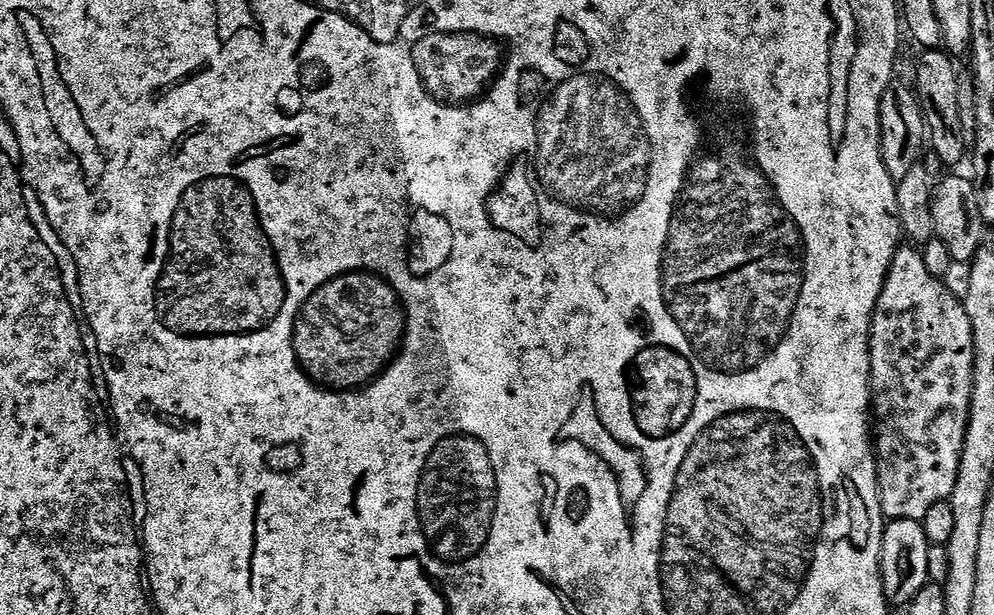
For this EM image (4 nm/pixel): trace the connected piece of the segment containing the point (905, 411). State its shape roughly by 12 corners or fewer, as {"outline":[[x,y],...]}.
{"outline":[[897,247],[868,336],[880,510],[949,499],[970,318]]}

